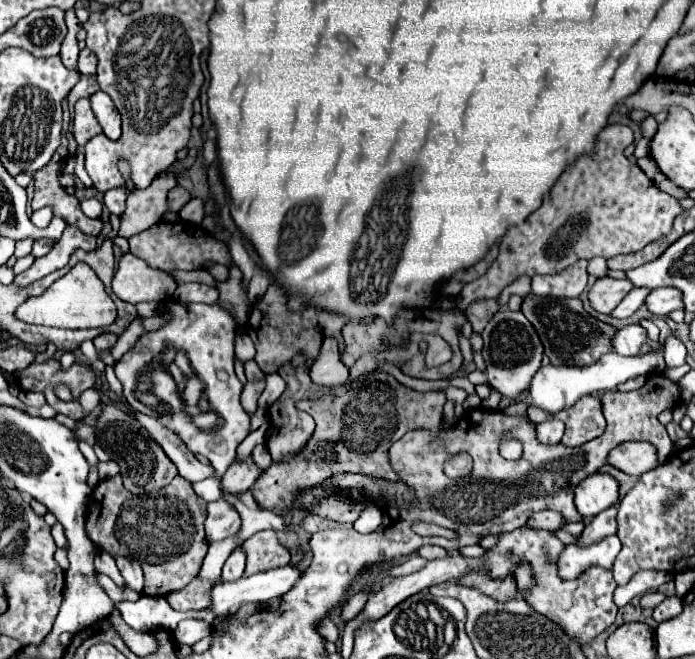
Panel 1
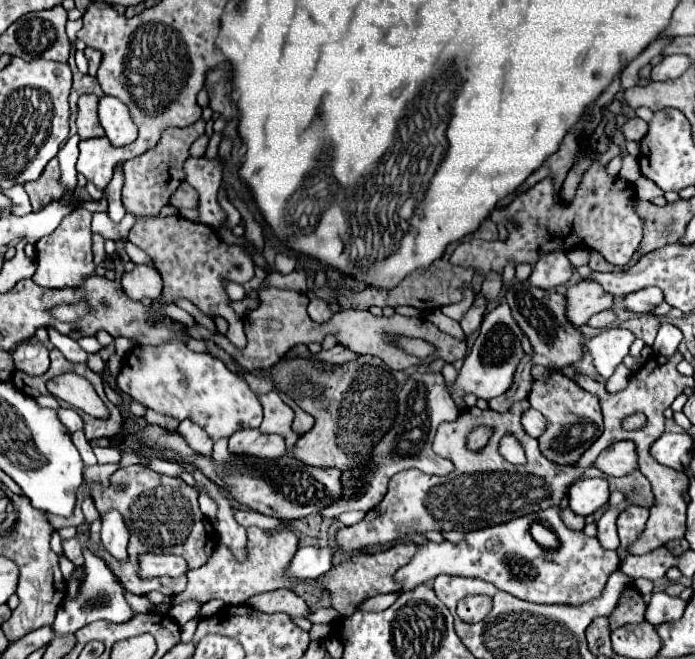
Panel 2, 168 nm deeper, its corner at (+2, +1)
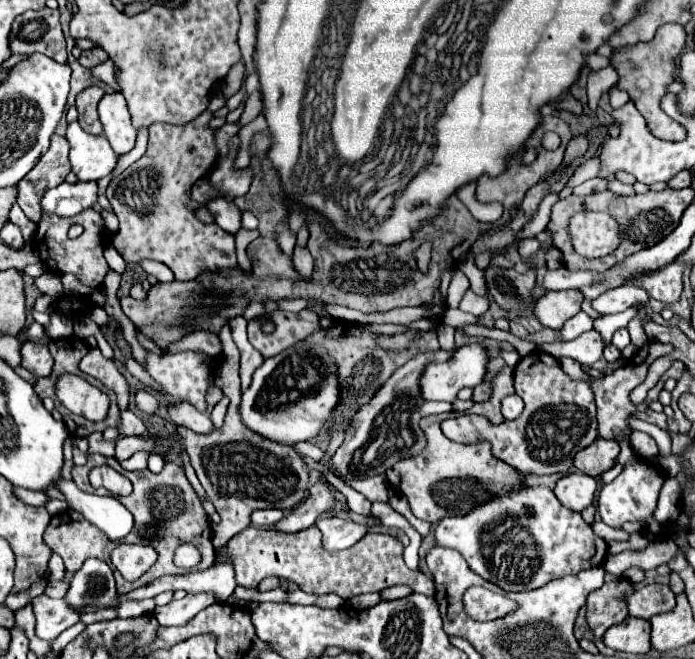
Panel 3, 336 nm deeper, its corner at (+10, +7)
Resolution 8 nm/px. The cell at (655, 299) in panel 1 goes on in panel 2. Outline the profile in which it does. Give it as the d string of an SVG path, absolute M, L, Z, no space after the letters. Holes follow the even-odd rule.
M647 287L635 293L629 293L623 299L625 309L635 311L635 313L651 313L659 303L663 303L663 291L657 291L657 287Z

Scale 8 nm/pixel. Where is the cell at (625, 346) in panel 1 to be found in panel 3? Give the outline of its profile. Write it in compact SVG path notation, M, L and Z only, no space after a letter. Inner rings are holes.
M591 329L573 341L549 343L549 345L541 345L541 349L549 351L557 359L569 357L579 365L593 365L603 355L603 341L601 341L601 335L595 329Z

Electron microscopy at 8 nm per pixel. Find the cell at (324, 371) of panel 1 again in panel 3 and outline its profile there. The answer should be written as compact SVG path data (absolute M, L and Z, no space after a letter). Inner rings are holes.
M297 245L295 251L293 251L293 261L295 261L295 269L303 275L303 277L309 277L313 273L313 257L309 253L307 247L301 247Z

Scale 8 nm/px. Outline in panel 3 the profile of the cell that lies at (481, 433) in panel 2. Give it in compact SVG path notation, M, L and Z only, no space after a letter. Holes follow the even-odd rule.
M535 349L521 357L515 371L515 393L523 399L525 409L513 421L493 425L475 414L463 414L446 419L441 429L446 437L463 444L487 439L493 445L493 457L527 475L567 473L575 453L591 445L597 435L595 397L589 381L571 379L549 353Z

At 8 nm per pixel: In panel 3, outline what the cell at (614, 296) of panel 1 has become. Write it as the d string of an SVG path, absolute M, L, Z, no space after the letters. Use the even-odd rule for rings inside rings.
M549 291L533 307L537 321L549 329L561 329L561 325L581 311L583 293L573 291Z

